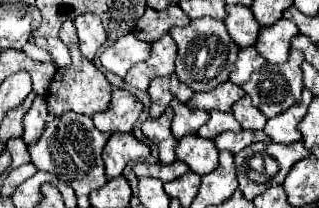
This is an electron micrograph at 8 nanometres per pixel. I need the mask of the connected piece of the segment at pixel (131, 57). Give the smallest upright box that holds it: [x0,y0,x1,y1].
[100,33,150,77]

